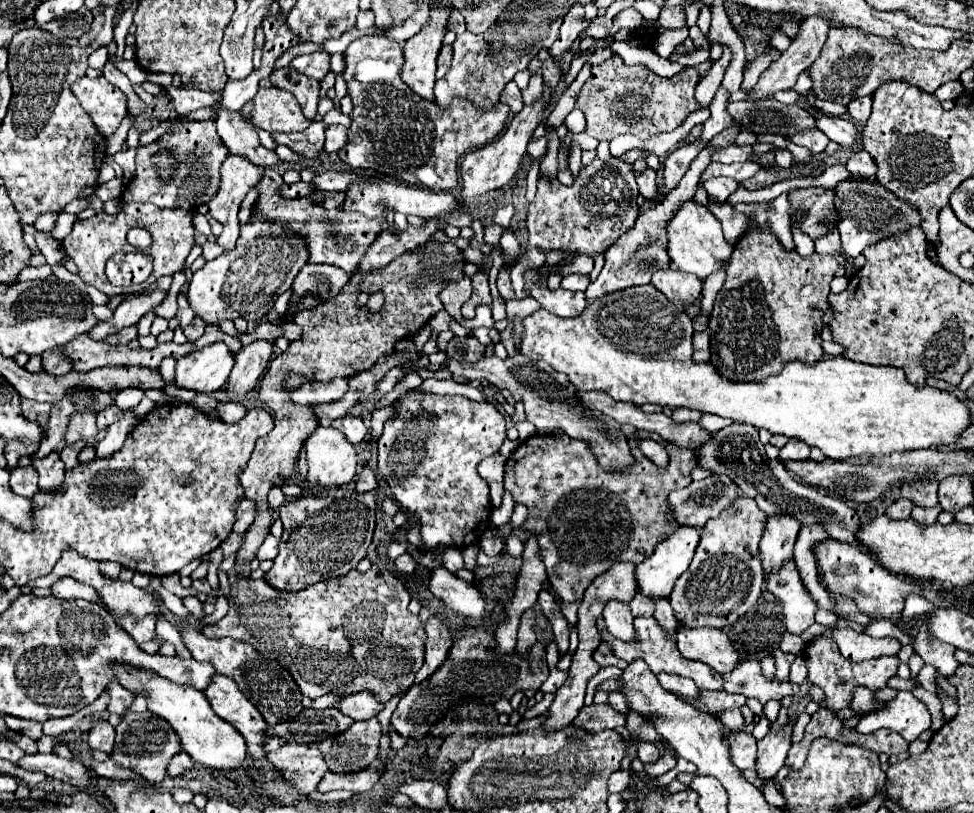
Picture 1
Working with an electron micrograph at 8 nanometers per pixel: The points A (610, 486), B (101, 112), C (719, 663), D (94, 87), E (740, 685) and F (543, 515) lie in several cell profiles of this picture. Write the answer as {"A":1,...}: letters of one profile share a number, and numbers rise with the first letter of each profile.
{"A":1,"B":2,"C":3,"D":2,"E":4,"F":1}

